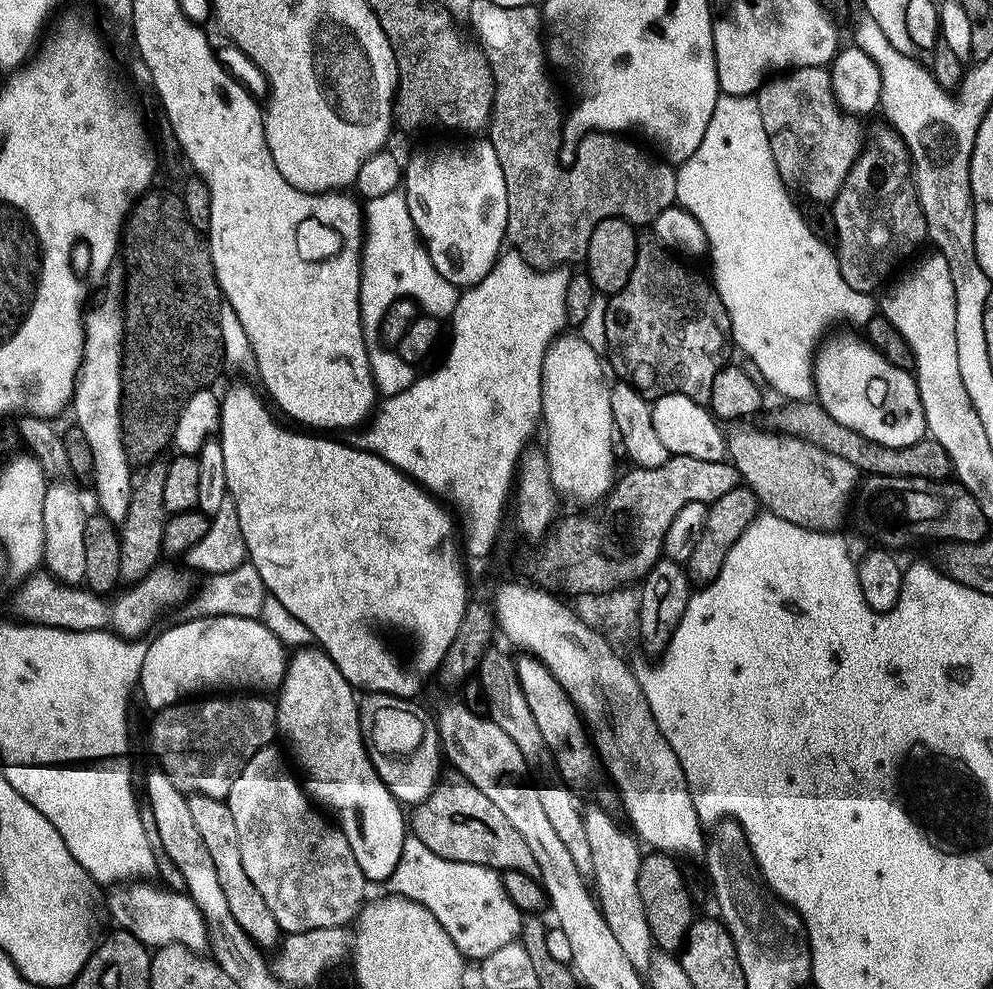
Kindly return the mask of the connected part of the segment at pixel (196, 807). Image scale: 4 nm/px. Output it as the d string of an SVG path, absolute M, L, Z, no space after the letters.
M192 794L187 799L191 816L194 818L203 841L206 842L207 852L211 855L215 873L218 874L219 885L222 886L222 891L226 894L227 905L230 906L235 921L245 931L245 934L263 949L268 950L271 944L273 946L279 945L282 933L278 922L274 918L274 914L270 914L270 906L266 906L262 894L258 894L254 882L250 882L250 877L242 867L242 850L238 846L238 829L234 823L234 814L230 814L227 803L218 798Z

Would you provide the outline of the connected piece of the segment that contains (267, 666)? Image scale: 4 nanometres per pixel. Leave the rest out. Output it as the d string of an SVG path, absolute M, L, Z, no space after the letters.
M202 616L199 618L189 618L185 624L176 624L173 628L168 628L156 641L152 640L146 650L146 660L140 665L140 678L138 681L138 688L144 691L144 700L152 707L152 710L159 710L168 708L172 704L181 703L189 694L200 694L203 688L212 688L208 690L251 690L256 694L264 694L272 688L272 690L279 689L280 683L284 680L284 669L286 667L286 647L283 642L274 636L267 629L267 626L261 623L259 619L252 619L250 617L238 616Z

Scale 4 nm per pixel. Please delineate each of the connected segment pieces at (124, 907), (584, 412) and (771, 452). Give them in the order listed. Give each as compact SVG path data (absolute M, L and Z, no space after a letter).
M124 882L113 887L108 896L108 912L116 919L117 929L134 934L149 949L155 950L167 944L181 944L200 954L209 947L208 928L203 914L186 891L174 892L159 883Z
M579 334L557 336L542 362L542 424L548 427L550 478L557 493L565 492L584 504L603 501L614 483L612 440L614 444L616 423L610 410L612 390L609 381L604 381L603 367L602 356Z
M735 421L725 433L727 457L740 472L743 483L771 515L803 528L837 531L862 473L852 463L846 462L846 458L830 454L817 444L775 430L760 430L751 424Z

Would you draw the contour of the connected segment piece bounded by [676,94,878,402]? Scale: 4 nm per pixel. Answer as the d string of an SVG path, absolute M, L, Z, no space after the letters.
M721 94L717 96L714 114L710 114L710 126L706 126L706 134L702 134L702 146L698 146L698 150L694 150L694 154L690 154L690 158L679 165L676 174L676 204L686 209L690 214L694 214L694 218L698 218L698 226L702 226L708 239L707 255L712 256L710 279L716 293L722 298L732 323L731 343L737 344L748 355L749 362L753 364L751 367L755 369L759 379L765 385L768 383L778 395L784 396L780 398L791 402L793 400L813 399L816 390L814 357L822 341L829 335L828 327L838 323L839 320L844 324L854 324L858 328L865 327L865 324L877 313L878 302L871 293L856 291L847 285L846 278L842 278L842 270L840 263L836 261L835 251L812 231L811 223L807 219L804 221L803 214L796 209L795 202L788 197L788 194L790 194L789 189L783 178L780 177L778 166L775 165L770 138L767 137L766 127L762 124L755 95L725 96Z

